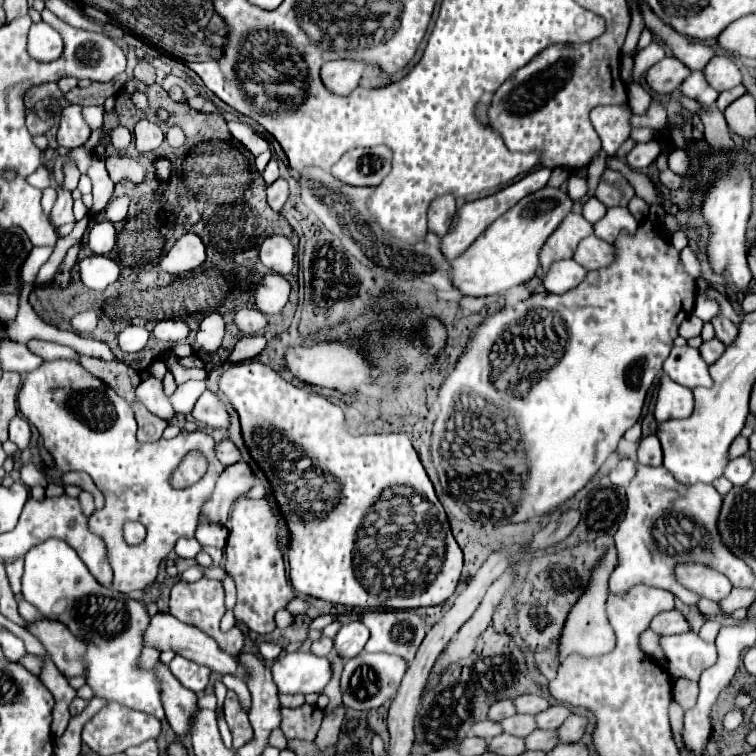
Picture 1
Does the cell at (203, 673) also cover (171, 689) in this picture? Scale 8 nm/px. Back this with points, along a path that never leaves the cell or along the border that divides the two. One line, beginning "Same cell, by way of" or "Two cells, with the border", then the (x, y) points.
Two cells, with the border (168, 666), (172, 675), (185, 688), (197, 694)

